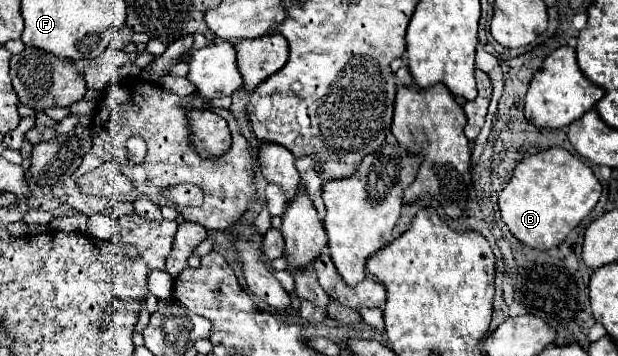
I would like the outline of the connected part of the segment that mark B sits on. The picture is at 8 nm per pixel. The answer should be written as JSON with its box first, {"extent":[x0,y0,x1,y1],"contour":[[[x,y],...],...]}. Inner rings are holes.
{"extent":[499,147,601,251],"contour":[[[551,147],[523,159],[507,187],[499,195],[501,217],[509,231],[527,247],[547,251],[561,241],[585,219],[601,197],[601,183],[579,157],[561,147]]]}

